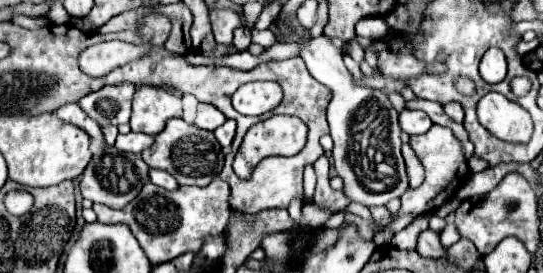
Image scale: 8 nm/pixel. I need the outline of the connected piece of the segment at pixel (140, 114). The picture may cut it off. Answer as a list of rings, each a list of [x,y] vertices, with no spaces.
[[[143,86],[137,90],[133,98],[133,114],[131,114],[131,130],[145,134],[159,134],[167,120],[181,118],[181,98],[169,90]]]

